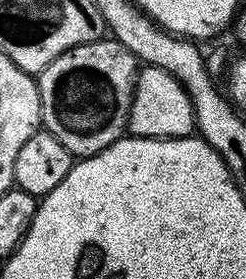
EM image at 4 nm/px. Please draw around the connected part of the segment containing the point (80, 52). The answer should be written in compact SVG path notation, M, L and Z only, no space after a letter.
M101 39L99 41L91 41L90 43L82 43L62 55L58 55L58 59L54 59L54 63L46 66L36 77L36 86L40 96L40 124L43 132L54 135L54 139L58 139L58 143L62 143L62 147L66 147L66 151L70 151L73 158L83 159L98 155L106 147L110 147L115 141L119 141L121 137L125 136L128 128L128 116L130 115L130 103L132 102L134 87L136 86L137 72L138 62L135 55L130 51L126 51L126 47L122 47L122 43L118 43L114 39Z

